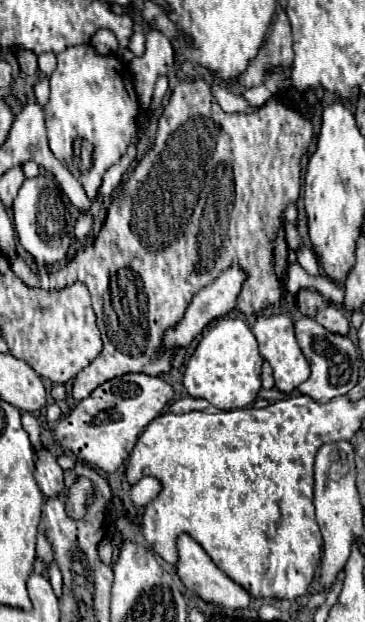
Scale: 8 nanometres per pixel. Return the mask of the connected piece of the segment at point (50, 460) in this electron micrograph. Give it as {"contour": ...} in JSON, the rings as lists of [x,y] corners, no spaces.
{"contour":[[[46,449],[36,451],[36,469],[34,469],[34,479],[42,493],[46,497],[58,495],[64,489],[64,477],[62,477],[62,467],[56,463],[56,457]]]}

